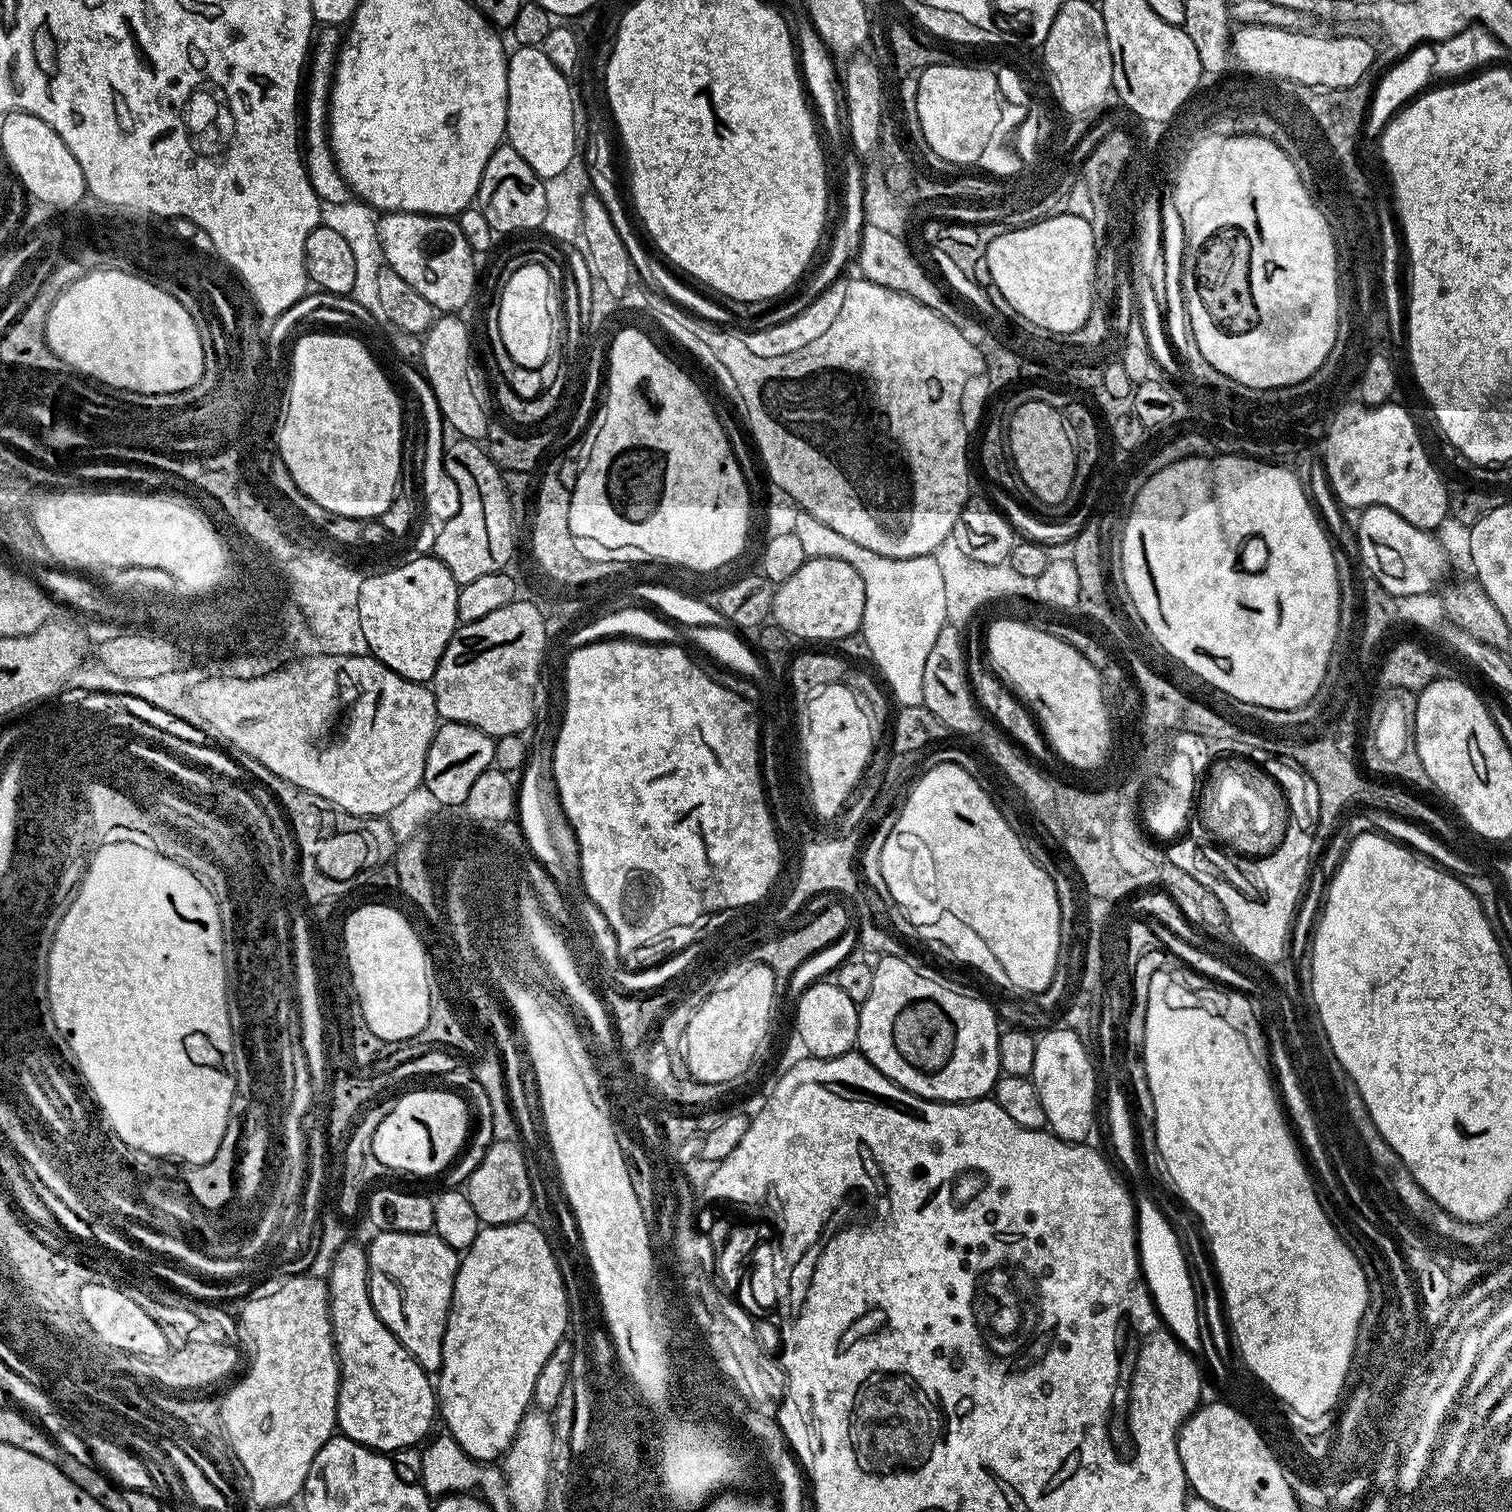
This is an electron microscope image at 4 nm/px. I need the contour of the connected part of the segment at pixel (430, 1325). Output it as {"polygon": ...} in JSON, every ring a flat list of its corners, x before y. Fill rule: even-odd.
{"polygon":[[377,1231,375,1235,376,1237,373,1238,372,1245,369,1243,366,1248,368,1253,368,1293,370,1294,370,1302,374,1306,378,1318,382,1318,382,1322,392,1331,394,1338,398,1338,398,1342,402,1342,402,1346,406,1346,408,1353,424,1367,425,1372,429,1374,439,1373,440,1367,442,1366,442,1342,444,1341,444,1335,446,1334,448,1311,452,1305,456,1272,460,1268,460,1256,458,1255,457,1249,451,1248,446,1242,442,1242,442,1238,432,1232,402,1234,401,1232]]}

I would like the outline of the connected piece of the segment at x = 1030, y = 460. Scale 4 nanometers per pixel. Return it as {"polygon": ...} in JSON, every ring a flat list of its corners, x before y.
{"polygon":[[1030,401,1019,406,1010,422,1010,446,1022,482,1043,504,1063,505,1076,469,1076,450,1064,424,1061,409,1044,401]]}

